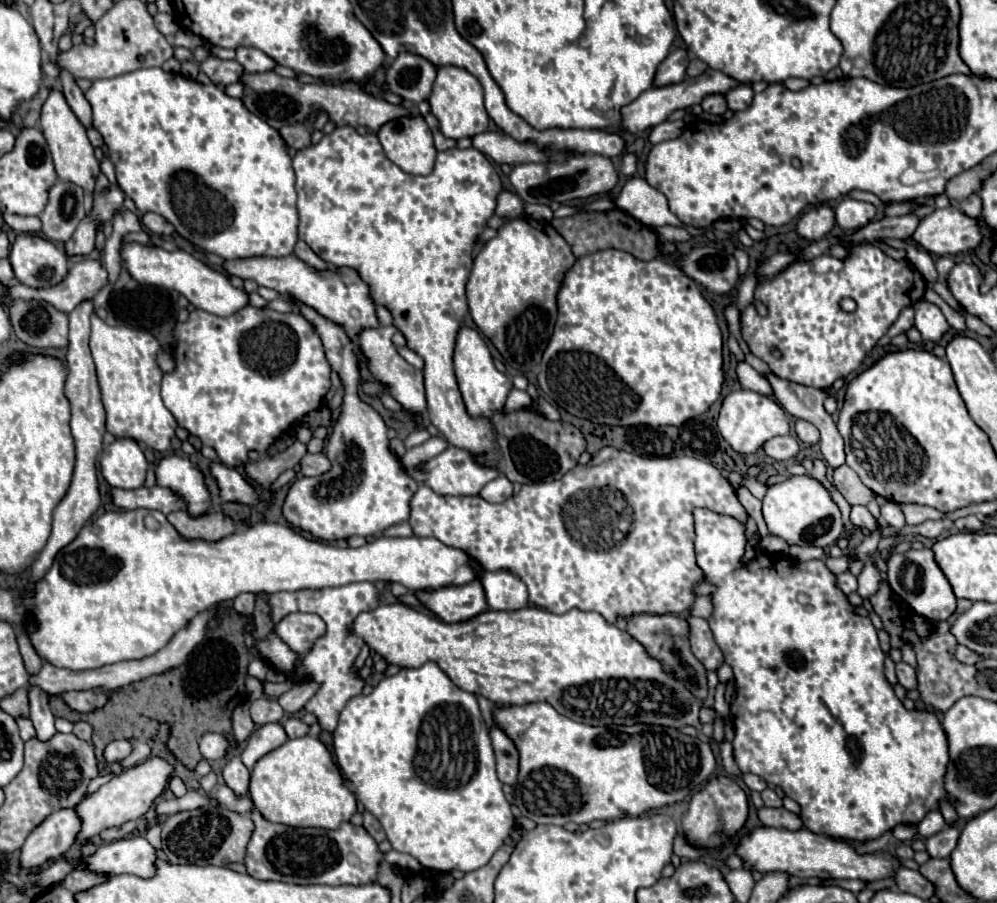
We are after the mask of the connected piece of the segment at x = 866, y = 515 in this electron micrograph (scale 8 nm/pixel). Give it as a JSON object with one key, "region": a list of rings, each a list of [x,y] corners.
{"region":[[[851,506],[851,516],[849,516],[851,524],[857,528],[867,528],[867,530],[875,530],[877,528],[877,520],[871,516],[871,512],[867,510],[867,506]]]}

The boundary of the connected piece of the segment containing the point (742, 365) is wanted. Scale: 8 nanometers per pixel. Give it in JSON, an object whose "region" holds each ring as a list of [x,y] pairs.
{"region":[[[745,360],[737,362],[737,380],[743,388],[753,388],[759,394],[771,396],[771,386],[767,384],[767,380],[757,370],[753,370]]]}

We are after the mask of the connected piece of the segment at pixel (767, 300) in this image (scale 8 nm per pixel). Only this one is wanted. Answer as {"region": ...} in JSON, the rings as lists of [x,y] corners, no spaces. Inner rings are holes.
{"region":[[[859,244],[851,248],[851,256],[845,260],[833,258],[829,254],[809,262],[797,260],[775,278],[759,282],[753,304],[749,304],[741,314],[741,336],[749,344],[749,350],[757,358],[765,360],[771,372],[779,378],[827,390],[837,378],[845,378],[861,366],[867,352],[887,334],[899,312],[905,306],[919,302],[923,292],[925,282],[907,260],[893,260],[873,244]],[[843,298],[853,298],[857,302],[857,310],[841,310],[839,302]],[[775,348],[781,352],[781,358],[773,356]]]}

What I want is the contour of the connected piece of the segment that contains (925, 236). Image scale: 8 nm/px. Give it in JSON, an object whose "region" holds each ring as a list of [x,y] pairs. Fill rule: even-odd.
{"region":[[[947,206],[923,216],[911,238],[929,254],[949,256],[975,250],[981,242],[981,232],[977,220],[963,216],[959,208]]]}

